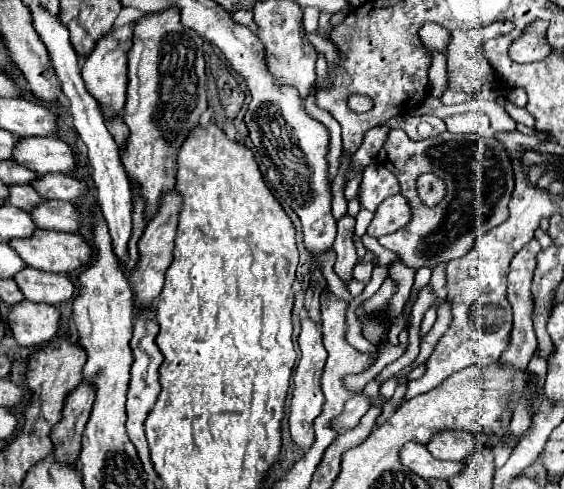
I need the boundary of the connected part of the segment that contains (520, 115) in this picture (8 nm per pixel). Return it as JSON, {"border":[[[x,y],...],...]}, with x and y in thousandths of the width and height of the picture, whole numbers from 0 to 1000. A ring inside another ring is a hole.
{"border":[[[895,207],[892,215],[895,215],[899,235],[902,235],[910,247],[917,247],[917,252],[931,252],[934,260],[945,260],[945,243],[941,243],[941,235],[934,231],[934,223],[913,219],[913,215],[910,215],[910,211],[902,211],[902,207]]]}

